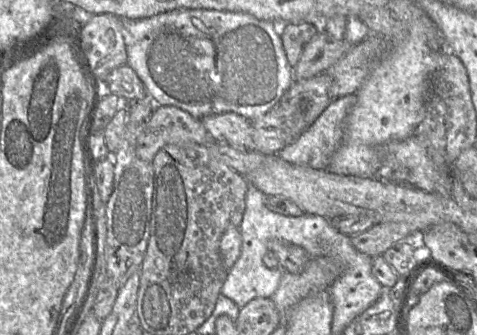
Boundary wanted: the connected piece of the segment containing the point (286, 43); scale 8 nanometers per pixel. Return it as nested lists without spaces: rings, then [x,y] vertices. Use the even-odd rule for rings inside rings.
[[[288,23],[279,29],[283,48],[290,66],[294,67],[304,46],[315,37],[319,31],[310,23]]]

